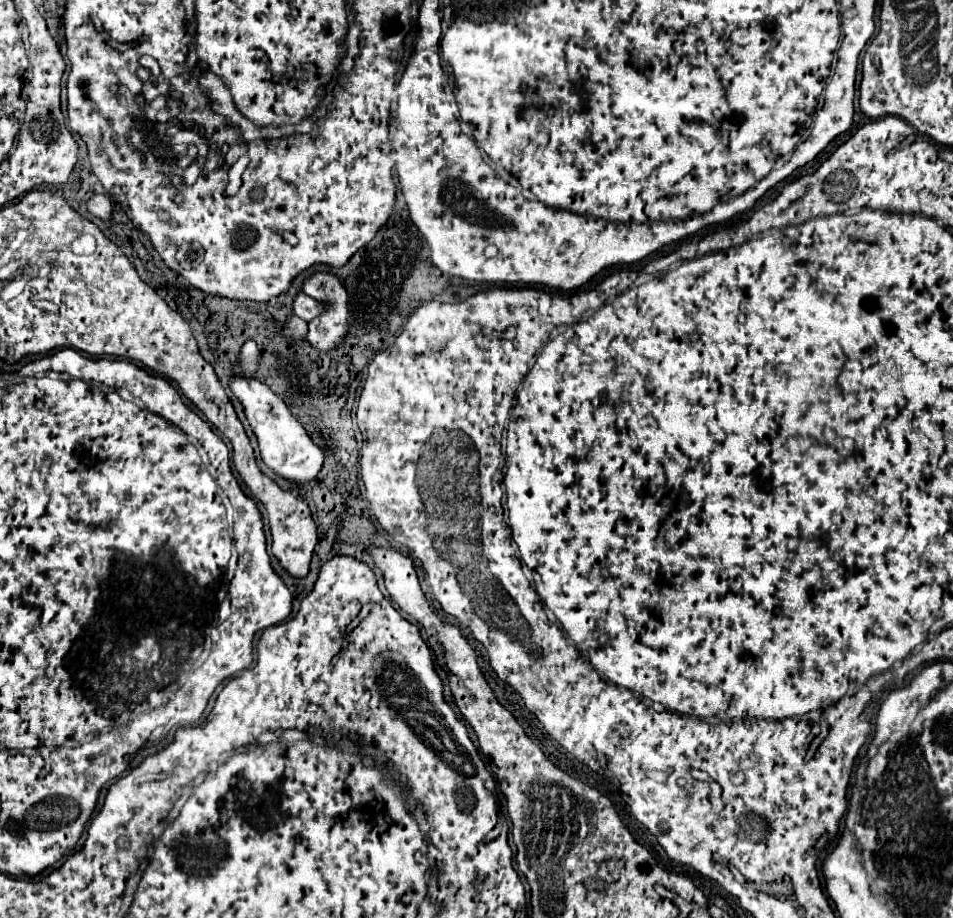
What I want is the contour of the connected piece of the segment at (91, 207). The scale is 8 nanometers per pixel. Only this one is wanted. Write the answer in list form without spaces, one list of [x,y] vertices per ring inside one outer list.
[[[96,194],[88,200],[88,211],[102,220],[110,220],[114,204],[106,194]]]

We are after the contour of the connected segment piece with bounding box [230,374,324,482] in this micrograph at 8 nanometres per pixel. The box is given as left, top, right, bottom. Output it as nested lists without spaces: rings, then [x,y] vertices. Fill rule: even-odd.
[[[234,374],[230,378],[230,390],[234,392],[234,396],[244,406],[246,418],[248,418],[248,422],[250,422],[256,438],[258,438],[258,446],[260,446],[260,454],[262,454],[264,464],[270,466],[278,476],[292,480],[292,482],[314,480],[322,468],[324,454],[310,440],[304,426],[290,414],[284,400],[280,396],[276,396],[264,382],[256,380],[256,378],[240,376],[240,374]]]

